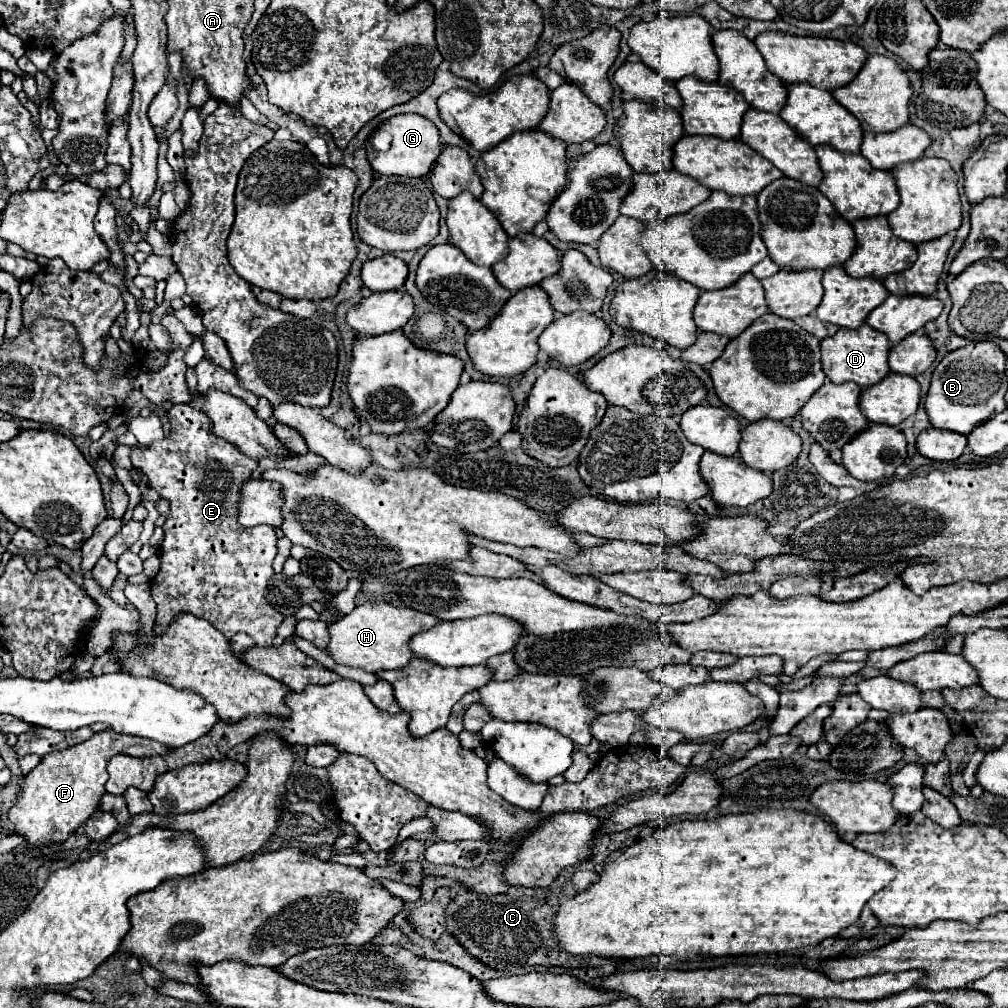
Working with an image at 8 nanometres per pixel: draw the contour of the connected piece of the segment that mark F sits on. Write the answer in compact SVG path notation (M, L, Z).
M112 729L94 733L94 737L76 747L42 757L40 765L28 773L22 795L18 797L14 809L8 813L8 821L16 827L14 833L22 833L30 845L40 847L52 841L62 843L98 809L104 795L104 783L108 777L106 765L110 757L116 753L130 757L154 757L166 755L168 751L170 747L162 743L154 743L142 737L126 737Z

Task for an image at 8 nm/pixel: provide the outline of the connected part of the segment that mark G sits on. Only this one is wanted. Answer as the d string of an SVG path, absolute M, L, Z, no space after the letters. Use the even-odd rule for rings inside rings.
M396 115L390 117L386 123L382 123L380 135L388 137L386 149L372 149L368 151L368 161L372 169L380 175L406 175L406 177L424 177L434 167L440 151L442 141L438 135L438 129L432 121L428 121L422 115Z

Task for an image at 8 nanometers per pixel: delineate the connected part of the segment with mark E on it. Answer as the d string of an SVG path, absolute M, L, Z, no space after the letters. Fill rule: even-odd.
M174 405L168 411L168 417L172 425L170 437L164 437L160 443L152 443L148 449L132 447L130 455L132 465L140 467L140 471L150 479L150 487L170 501L170 513L162 527L162 565L158 575L150 581L150 593L158 605L156 625L166 629L180 613L192 613L194 617L204 617L212 623L226 639L244 631L256 641L256 645L270 647L278 625L284 621L284 615L268 605L264 597L268 579L274 575L272 559L276 557L276 533L266 527L246 529L236 521L240 509L240 485L250 479L258 463L240 453L226 439L214 435L212 421L206 413L196 411L190 405Z

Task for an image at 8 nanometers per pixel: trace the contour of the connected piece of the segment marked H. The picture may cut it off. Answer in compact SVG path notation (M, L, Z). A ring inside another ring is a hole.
M366 601L366 603L358 605L358 607L354 607L352 613L344 615L340 621L336 621L330 627L330 649L326 653L336 663L352 665L352 667L362 667L362 669L366 669L370 673L374 673L378 669L398 669L398 667L408 665L408 661L412 659L412 651L408 647L410 639L416 633L428 631L428 629L432 629L438 623L440 621L434 615L426 615L422 611L414 611L414 609L408 609L404 605L392 605L392 603L386 603L386 601Z

